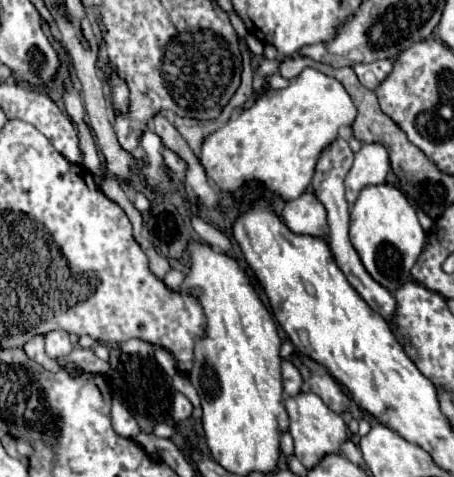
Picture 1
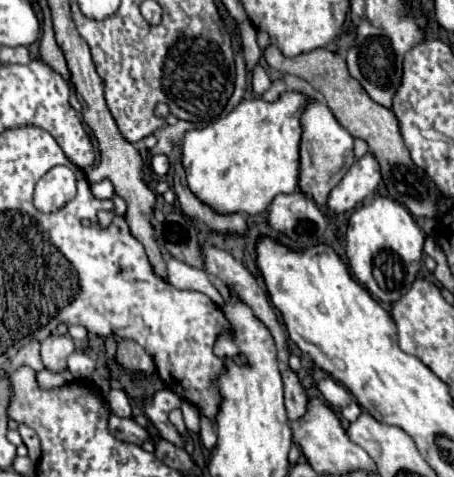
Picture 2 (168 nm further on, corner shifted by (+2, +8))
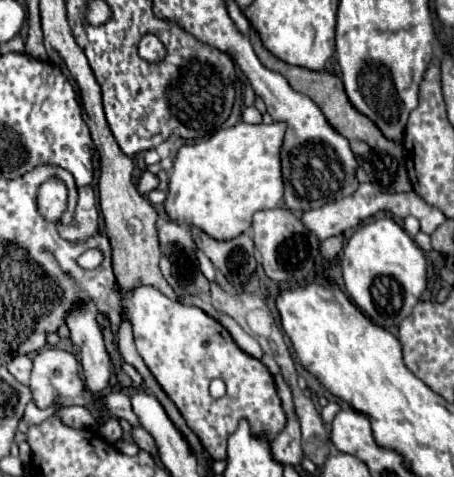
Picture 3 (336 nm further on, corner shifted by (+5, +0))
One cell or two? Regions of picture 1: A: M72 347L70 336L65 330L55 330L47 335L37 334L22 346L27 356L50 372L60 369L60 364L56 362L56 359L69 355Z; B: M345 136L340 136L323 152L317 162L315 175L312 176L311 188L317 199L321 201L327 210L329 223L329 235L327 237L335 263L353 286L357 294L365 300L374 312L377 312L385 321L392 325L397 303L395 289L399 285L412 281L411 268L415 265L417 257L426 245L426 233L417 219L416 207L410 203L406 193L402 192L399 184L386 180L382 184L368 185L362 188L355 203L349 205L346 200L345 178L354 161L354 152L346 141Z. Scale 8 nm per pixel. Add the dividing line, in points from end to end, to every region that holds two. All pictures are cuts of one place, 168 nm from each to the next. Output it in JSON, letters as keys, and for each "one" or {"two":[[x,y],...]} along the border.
{"A":{"two":[[45,335],[45,352],[55,359]]},"B":{"two":[[350,205],[347,232],[349,241],[362,266],[393,293]]}}

